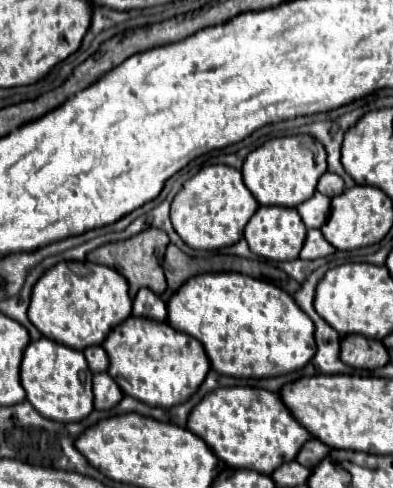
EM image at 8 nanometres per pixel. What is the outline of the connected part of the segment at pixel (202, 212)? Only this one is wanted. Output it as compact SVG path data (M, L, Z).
M208 166L190 178L172 200L170 220L178 236L192 250L226 248L242 240L244 226L256 212L258 202L242 182L242 174L230 166Z

